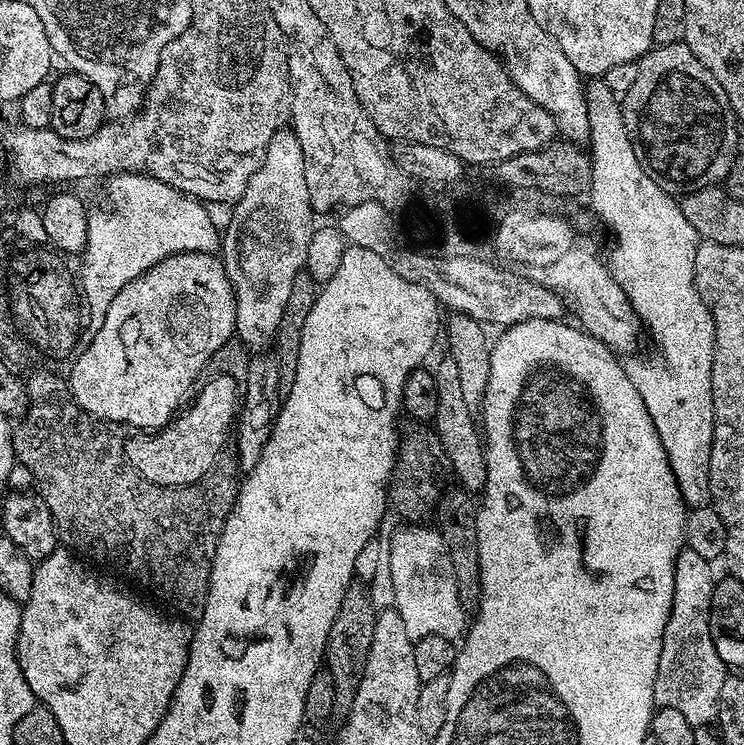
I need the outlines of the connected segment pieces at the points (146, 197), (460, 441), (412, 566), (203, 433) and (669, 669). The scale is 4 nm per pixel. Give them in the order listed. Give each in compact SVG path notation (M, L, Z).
M142 172L115 173L107 184L112 201L89 215L88 237L82 253L84 296L90 307L108 308L118 290L174 254L215 253L221 247L222 236L218 228L216 232L215 222L208 220L203 224L209 209L195 196L183 195L169 184Z
M444 358L434 375L438 382L438 410L434 427L440 436L444 453L448 459L451 475L456 476L455 483L469 494L483 493L486 486L486 447L477 417L466 406L462 395L462 382L458 382L458 366L451 358Z
M412 522L400 526L393 534L390 563L394 580L394 607L413 642L430 638L430 634L456 642L465 635L466 613L458 598L458 581L454 578L454 566L450 566L446 542L435 527L428 526L424 522Z
M217 373L202 389L197 391L200 404L192 402L187 408L168 422L159 432L140 434L138 438L124 443L126 460L135 470L142 470L146 476L158 482L186 482L204 472L216 451L229 441L239 402L230 402L230 382L226 375Z
M691 550L681 551L676 558L672 613L662 638L658 678L654 698L661 708L679 710L694 726L708 726L717 719L722 682L726 669L712 637L710 602L712 601L713 565Z

